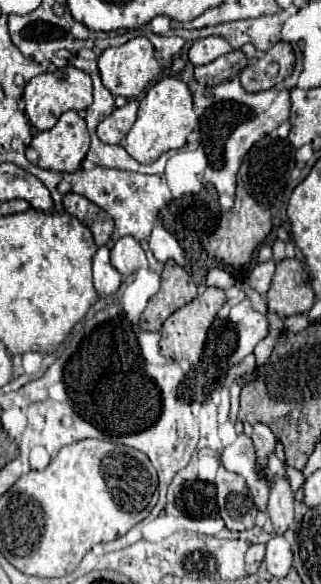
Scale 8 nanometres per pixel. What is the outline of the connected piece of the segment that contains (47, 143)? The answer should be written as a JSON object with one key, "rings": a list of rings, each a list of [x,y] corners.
{"rings":[[[66,111],[58,123],[48,129],[48,131],[40,131],[38,135],[34,135],[32,143],[26,149],[26,157],[30,163],[34,163],[36,167],[42,169],[52,169],[52,171],[78,171],[86,153],[90,147],[90,137],[88,137],[88,129],[86,129],[86,121],[76,113],[76,111]]]}

